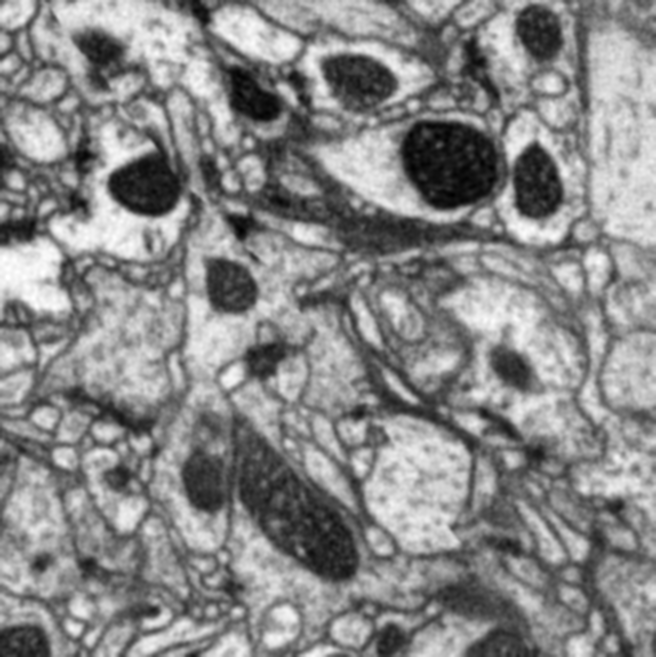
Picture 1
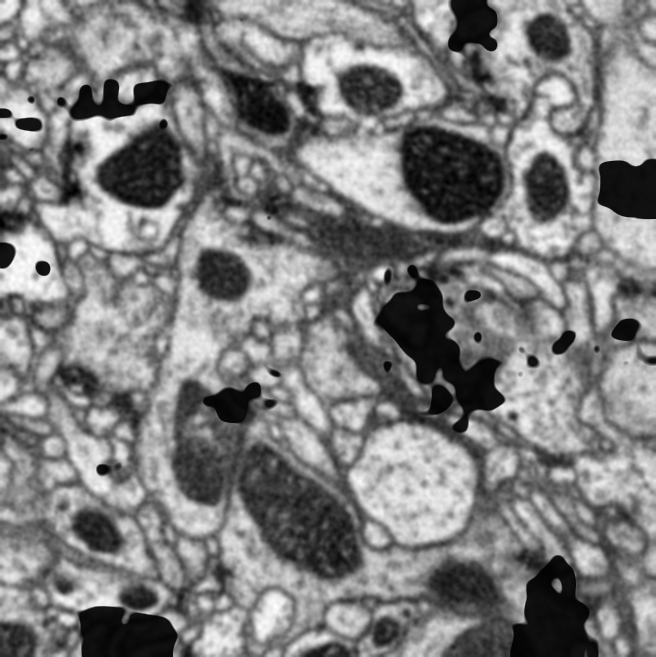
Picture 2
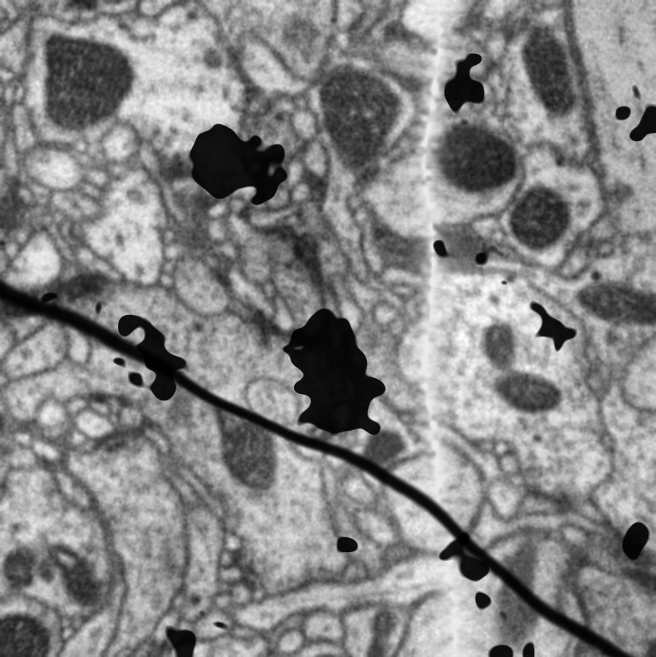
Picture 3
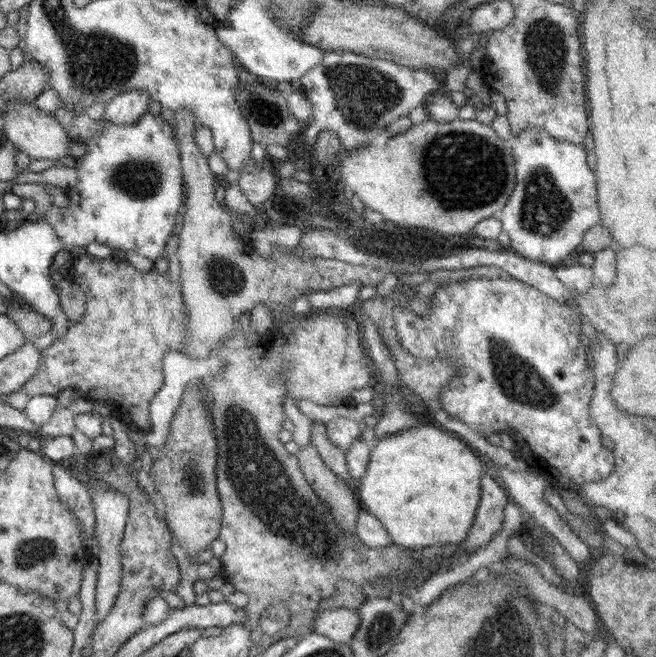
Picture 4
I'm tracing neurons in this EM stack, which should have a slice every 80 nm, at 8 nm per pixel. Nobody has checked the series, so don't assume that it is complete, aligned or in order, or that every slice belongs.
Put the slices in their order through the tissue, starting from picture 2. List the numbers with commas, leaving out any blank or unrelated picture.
2, 1, 4, 3

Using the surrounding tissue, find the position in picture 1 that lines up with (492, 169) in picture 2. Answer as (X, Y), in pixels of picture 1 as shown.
(484, 159)

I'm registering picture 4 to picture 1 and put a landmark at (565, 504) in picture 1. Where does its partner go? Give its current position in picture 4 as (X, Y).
(573, 514)

